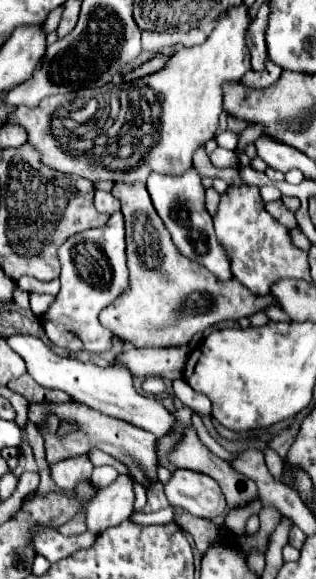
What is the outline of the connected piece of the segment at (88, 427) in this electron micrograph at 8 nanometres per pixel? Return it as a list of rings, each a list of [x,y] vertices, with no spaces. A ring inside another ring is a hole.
[[[67,402],[67,404],[29,404],[29,422],[33,422],[37,426],[37,430],[41,432],[43,440],[45,440],[45,452],[47,452],[47,462],[55,464],[59,460],[71,458],[71,456],[79,456],[79,454],[87,454],[93,448],[99,448],[111,456],[115,456],[117,460],[125,462],[131,470],[131,476],[141,482],[145,488],[157,480],[155,468],[157,468],[157,454],[155,454],[155,436],[147,430],[135,428],[133,424],[127,424],[123,420],[115,420],[111,416],[103,416],[101,412],[95,412],[83,404],[75,404],[75,402]],[[53,414],[57,416],[59,424],[63,420],[75,420],[75,432],[69,432],[67,436],[59,438],[57,432],[47,432],[45,430],[45,420],[47,416]]]

